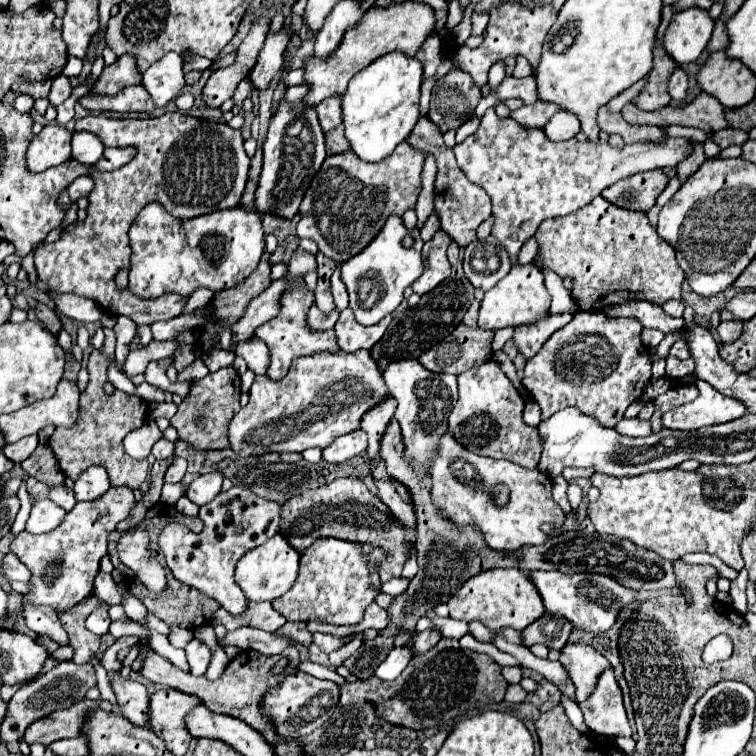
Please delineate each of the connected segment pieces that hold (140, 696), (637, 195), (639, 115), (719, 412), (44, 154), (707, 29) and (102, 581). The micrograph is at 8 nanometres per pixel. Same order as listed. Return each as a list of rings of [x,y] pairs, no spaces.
[[[110,672],[108,678],[110,678],[110,688],[116,694],[116,702],[122,716],[136,726],[148,728],[150,698],[148,698],[146,686],[132,678],[122,678],[118,672]]]
[[[662,170],[640,172],[608,186],[602,192],[602,196],[614,206],[620,206],[626,210],[648,212],[656,204],[656,198],[662,194],[668,180],[670,178]]]
[[[704,92],[686,106],[678,106],[678,108],[666,106],[654,112],[638,110],[632,102],[628,102],[622,108],[622,116],[630,124],[654,124],[654,126],[680,124],[680,126],[700,128],[704,132],[718,132],[722,128],[728,128],[724,108],[720,106],[720,102],[716,102]]]
[[[698,380],[696,382],[700,394],[694,402],[684,404],[662,418],[662,426],[670,430],[698,430],[702,426],[712,426],[720,422],[730,422],[746,414],[746,408],[742,402],[718,394],[716,388],[712,388],[708,382]]]
[[[58,124],[44,126],[42,132],[36,134],[28,146],[28,152],[26,152],[28,170],[38,174],[38,172],[44,172],[46,168],[66,162],[72,154],[70,140],[72,140],[72,134],[64,126],[58,126]]]
[[[688,8],[674,14],[664,32],[664,48],[678,64],[694,62],[712,38],[714,22],[706,10]]]
[[[98,572],[96,580],[94,580],[94,596],[110,606],[114,604],[120,604],[122,602],[122,594],[120,590],[116,588],[116,582],[112,580],[110,574],[106,572]]]

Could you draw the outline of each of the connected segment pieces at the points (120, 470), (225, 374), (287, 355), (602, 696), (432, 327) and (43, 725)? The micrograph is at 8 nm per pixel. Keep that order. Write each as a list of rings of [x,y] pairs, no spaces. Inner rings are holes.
[[[104,328],[106,342],[102,352],[92,350],[90,360],[88,360],[88,372],[90,372],[90,382],[86,392],[80,396],[80,418],[76,420],[76,426],[70,428],[56,428],[52,438],[50,438],[50,448],[54,450],[54,456],[62,468],[62,472],[68,478],[78,478],[80,472],[84,472],[92,464],[100,464],[108,470],[110,486],[128,486],[128,488],[138,488],[146,476],[148,476],[148,462],[146,460],[136,460],[124,452],[122,440],[128,432],[140,428],[146,422],[148,414],[148,404],[138,398],[130,396],[126,392],[116,390],[112,396],[104,392],[104,384],[108,380],[108,362],[114,358],[114,344],[116,336],[112,328]]]
[[[232,366],[220,368],[218,372],[206,374],[202,380],[192,384],[190,394],[178,406],[178,412],[170,424],[178,430],[180,438],[198,450],[222,450],[228,448],[228,424],[240,410],[240,376]],[[196,418],[202,418],[196,422]]]
[[[292,284],[280,296],[280,312],[278,312],[278,316],[256,328],[254,338],[262,340],[268,346],[268,350],[270,350],[270,364],[268,364],[268,370],[266,370],[268,378],[280,380],[288,372],[290,362],[294,358],[310,356],[310,354],[322,352],[322,350],[334,350],[334,352],[338,350],[336,336],[334,336],[332,330],[324,330],[324,332],[308,330],[306,316],[308,316],[308,310],[310,310],[312,304],[314,304],[314,294],[308,290],[308,286],[306,284],[302,284],[302,286]]]
[[[612,668],[604,670],[596,682],[596,690],[584,702],[580,702],[586,726],[604,736],[630,736],[630,724],[622,704],[622,692],[614,680]]]
[[[454,240],[448,246],[448,260],[452,264],[450,278],[438,284],[432,292],[424,294],[414,308],[406,308],[404,312],[398,312],[390,322],[386,334],[372,348],[372,358],[378,362],[380,368],[386,368],[390,360],[394,362],[402,358],[420,358],[420,354],[424,354],[434,344],[444,340],[462,322],[462,316],[466,314],[466,310],[474,300],[474,286],[464,276],[462,262],[458,258],[458,246]]]
[[[84,698],[84,700],[76,702],[76,706],[70,706],[68,710],[56,710],[52,714],[32,722],[32,726],[28,726],[28,730],[24,732],[24,740],[28,744],[40,742],[40,744],[48,746],[54,740],[76,738],[76,736],[80,736],[86,712],[103,707],[101,699],[92,701]]]

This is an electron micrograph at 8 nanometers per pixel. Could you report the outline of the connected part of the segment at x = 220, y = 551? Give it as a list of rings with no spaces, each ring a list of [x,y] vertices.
[[[232,486],[228,492],[220,492],[210,504],[200,506],[200,520],[204,522],[204,530],[200,534],[190,532],[178,522],[166,524],[158,536],[158,546],[178,582],[208,594],[224,610],[238,616],[248,608],[248,600],[234,580],[236,562],[278,532],[280,504],[264,500],[248,488]]]

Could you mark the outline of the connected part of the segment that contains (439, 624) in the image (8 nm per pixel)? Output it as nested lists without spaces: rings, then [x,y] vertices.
[[[432,616],[432,626],[438,628],[444,636],[452,636],[452,638],[462,638],[466,634],[470,634],[470,628],[466,622],[460,622],[460,620],[452,620],[452,618],[438,618],[438,616]]]

